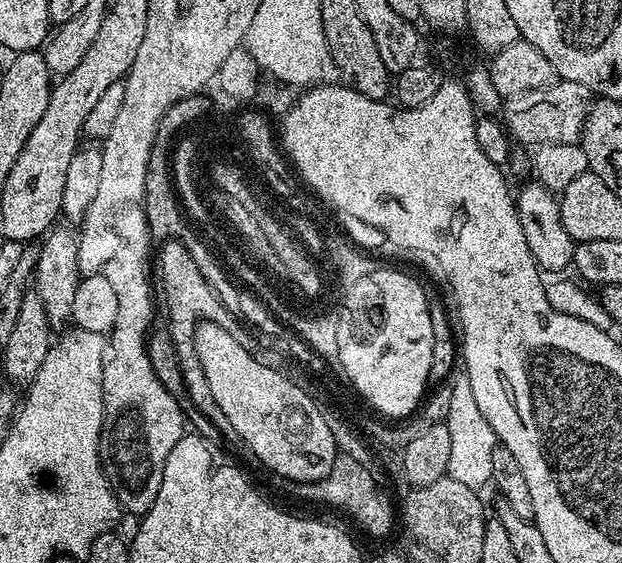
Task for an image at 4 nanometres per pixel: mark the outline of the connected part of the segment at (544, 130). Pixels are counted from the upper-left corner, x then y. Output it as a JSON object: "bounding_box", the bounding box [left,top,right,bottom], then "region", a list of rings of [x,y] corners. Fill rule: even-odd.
{"bounding_box":[500,79,592,149],"region":[[[558,79],[544,89],[529,91],[527,95],[503,102],[500,119],[508,128],[509,134],[527,148],[533,149],[544,143],[576,143],[581,140],[586,114],[590,111],[592,93],[576,81]]]}

